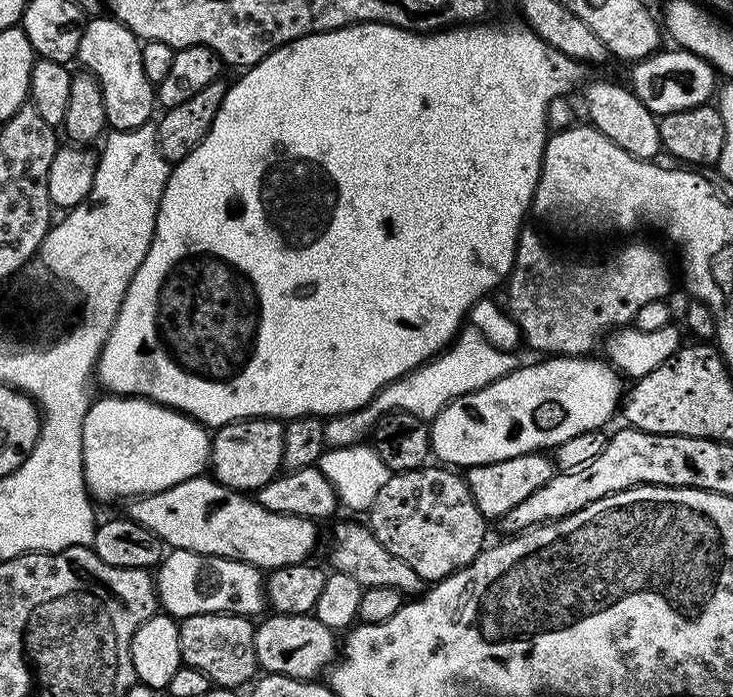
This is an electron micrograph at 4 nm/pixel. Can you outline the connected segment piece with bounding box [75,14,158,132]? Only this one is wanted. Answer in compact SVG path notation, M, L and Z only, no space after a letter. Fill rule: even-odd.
M96 14L84 24L82 38L78 42L75 59L81 60L83 67L91 72L102 86L102 98L106 102L108 128L117 132L134 130L149 123L153 118L152 107L158 101L154 85L142 70L142 41L125 26L108 14ZM92 20L92 21L91 21Z

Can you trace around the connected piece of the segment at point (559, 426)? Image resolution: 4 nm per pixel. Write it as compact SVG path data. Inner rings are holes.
M553 356L537 360L540 360L537 364L528 364L525 368L513 367L511 372L505 372L504 376L498 378L493 384L487 384L476 392L450 401L430 421L431 455L435 459L437 456L440 459L437 461L441 465L467 470L479 464L518 458L522 454L554 450L562 442L578 434L603 429L605 427L603 424L615 412L617 415L622 404L622 388L620 392L622 380L615 368L604 362L595 364L592 358Z

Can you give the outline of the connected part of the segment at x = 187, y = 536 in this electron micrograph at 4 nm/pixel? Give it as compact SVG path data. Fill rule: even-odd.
M201 474L166 490L127 501L127 519L146 526L169 549L194 550L207 556L241 560L261 570L302 564L316 548L313 521L290 514L274 514L251 495L222 486L211 475Z

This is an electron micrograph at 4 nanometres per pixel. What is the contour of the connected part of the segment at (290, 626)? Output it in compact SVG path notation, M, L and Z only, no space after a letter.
M269 615L269 620L261 619L256 628L256 663L265 673L278 676L289 676L295 680L312 680L315 672L329 667L338 656L338 636L333 629L328 628L315 615L281 616Z

